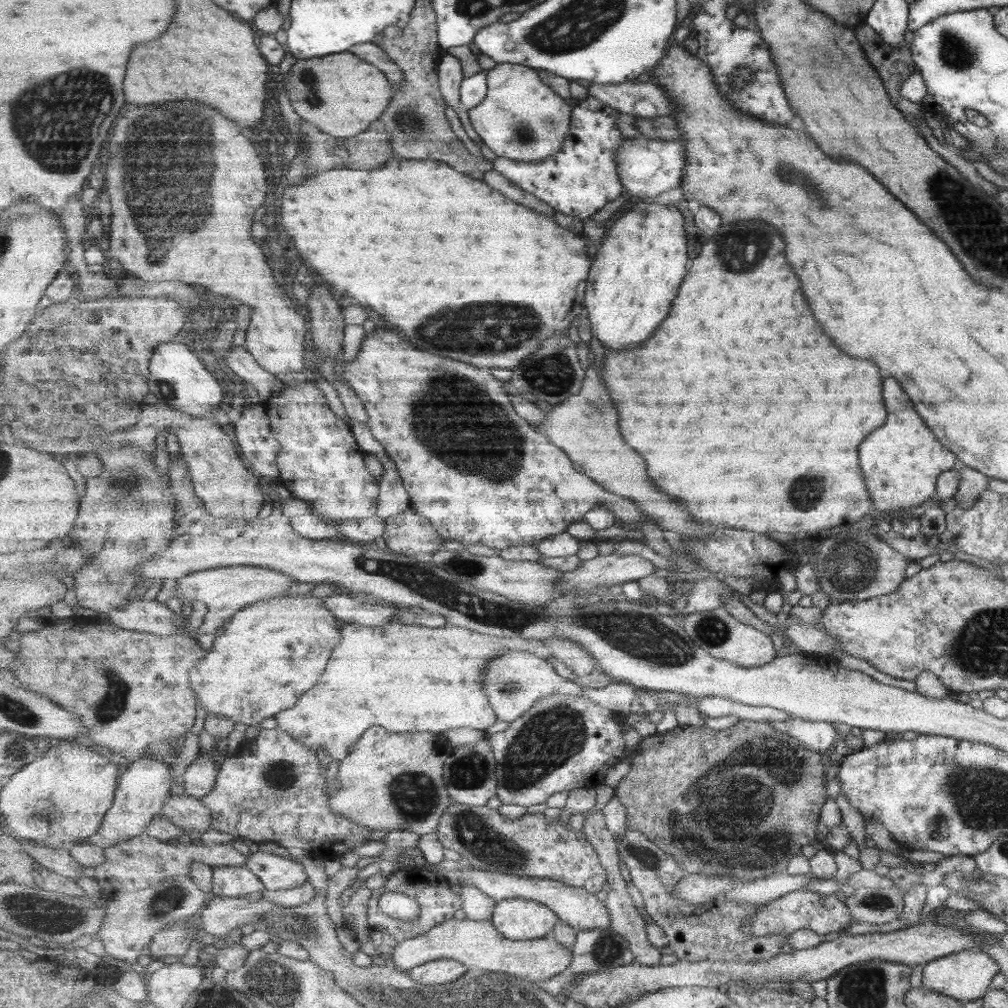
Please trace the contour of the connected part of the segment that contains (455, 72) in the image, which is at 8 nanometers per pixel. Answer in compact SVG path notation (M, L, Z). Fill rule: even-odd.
M447 53L443 56L440 68L438 68L441 73L441 90L456 112L460 112L460 108L463 107L462 90L464 76L466 76L463 64L460 58Z

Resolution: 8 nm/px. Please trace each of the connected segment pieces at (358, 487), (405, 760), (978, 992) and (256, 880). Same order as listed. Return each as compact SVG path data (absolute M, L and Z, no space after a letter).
M308 380L289 387L264 405L272 417L276 438L282 441L280 481L296 498L312 503L314 514L326 520L361 520L378 514L381 480L370 470L367 453L358 444L352 426L336 416L314 382Z
M384 726L370 728L360 746L354 748L350 758L340 766L342 788L330 794L330 806L338 814L344 814L351 822L369 827L372 831L408 830L422 836L437 834L445 812L454 804L449 793L449 786L444 780L444 764L453 749L448 740L438 734L390 734Z
M960 950L926 963L922 984L934 992L945 994L961 1002L976 1000L991 988L992 979L1001 973L1000 966L984 951Z
M248 865L214 868L215 896L240 898L252 892L265 892L266 890L265 882Z

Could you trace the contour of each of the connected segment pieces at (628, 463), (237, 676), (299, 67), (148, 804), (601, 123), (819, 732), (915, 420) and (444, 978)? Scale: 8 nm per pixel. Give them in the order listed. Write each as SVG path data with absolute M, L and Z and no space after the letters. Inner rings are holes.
M593 367L589 369L582 393L570 396L562 404L555 405L547 414L540 430L549 435L556 446L562 447L574 462L586 468L590 478L596 480L602 487L636 501L640 505L640 510L650 513L662 528L680 534L690 533L694 537L706 533L704 526L692 520L694 514L690 514L686 506L662 494L658 486L650 480L644 458L624 440L620 432L618 408L597 369Z
M310 594L300 598L284 595L271 600L252 604L232 617L228 628L218 634L214 650L193 668L192 688L196 690L197 700L205 707L208 715L219 715L235 724L248 727L263 724L276 714L290 710L298 700L312 690L324 676L328 662L342 644L338 616L328 606L322 606L322 599Z
M350 51L297 59L284 84L297 114L338 138L350 138L370 130L370 124L380 120L393 104L396 93L389 75L381 67Z
M152 757L136 763L129 762L128 770L121 776L114 806L104 816L98 833L84 842L107 849L120 842L143 836L149 830L150 824L156 816L162 814L166 808L166 801L170 800L170 796L173 796L171 790L170 764Z
M588 97L574 107L573 128L562 152L554 154L542 162L524 162L512 158L498 157L496 170L507 176L514 184L535 194L549 206L564 215L580 219L582 222L592 219L604 206L618 200L626 194L622 184L618 152L626 144L626 134L618 122L619 110L603 101Z
M788 718L781 722L767 722L777 732L788 734L802 742L807 750L828 755L834 743L841 735L833 728L833 724L822 722L811 722L798 718Z
M886 378L882 382L882 398L888 414L894 412L896 416L888 416L884 426L862 440L858 456L866 492L870 494L874 508L888 513L933 500L938 476L941 472L956 468L959 461L930 434L894 378Z
M443 958L429 962L424 969L414 970L410 974L413 979L424 985L439 986L462 979L469 970L466 963L451 958Z

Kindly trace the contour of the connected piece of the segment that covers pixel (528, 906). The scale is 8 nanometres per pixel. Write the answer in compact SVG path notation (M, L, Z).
M511 898L497 903L493 921L509 939L532 940L551 936L561 918L541 902Z

